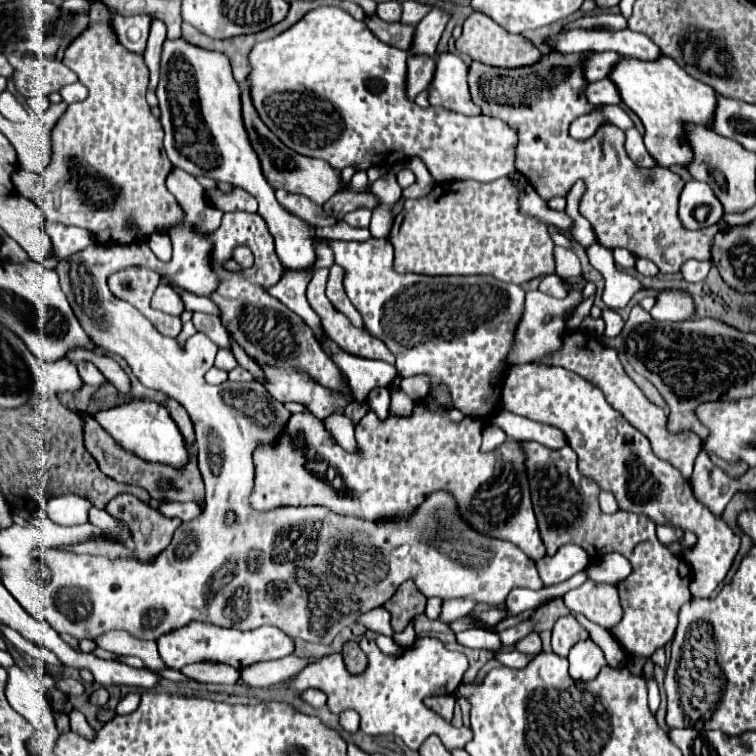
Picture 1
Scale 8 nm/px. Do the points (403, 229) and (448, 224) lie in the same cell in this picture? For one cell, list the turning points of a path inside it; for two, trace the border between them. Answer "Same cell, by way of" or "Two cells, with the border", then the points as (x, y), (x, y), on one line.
Same cell, by way of (428, 232)

